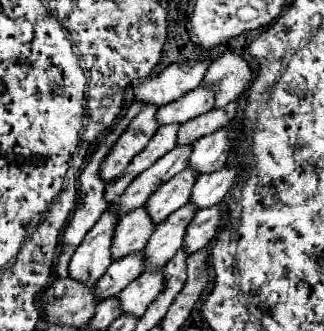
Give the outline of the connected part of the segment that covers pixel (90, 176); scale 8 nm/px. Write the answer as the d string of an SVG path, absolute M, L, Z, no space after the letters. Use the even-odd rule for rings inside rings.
M132 102L132 106L128 108L128 112L126 112L126 116L116 124L116 128L98 144L98 148L96 148L96 152L92 154L92 158L90 158L90 162L86 164L86 168L82 170L82 174L80 174L80 202L78 202L78 206L76 206L76 210L74 210L74 214L72 214L72 218L70 218L70 222L68 222L68 226L66 226L66 230L64 230L64 240L62 240L62 252L60 252L60 258L58 258L58 264L56 264L56 274L62 278L62 276L68 276L68 264L70 264L70 258L72 258L72 254L74 254L74 250L78 248L78 244L82 242L82 238L86 236L86 232L96 224L96 220L102 216L102 212L108 208L108 202L106 202L106 198L104 198L104 192L106 192L106 180L102 180L102 176L100 176L100 166L102 166L102 162L104 162L104 158L110 154L110 150L112 150L112 146L118 142L118 138L122 136L122 132L128 128L128 124L134 120L134 116L140 112L144 108L144 104L134 104Z

